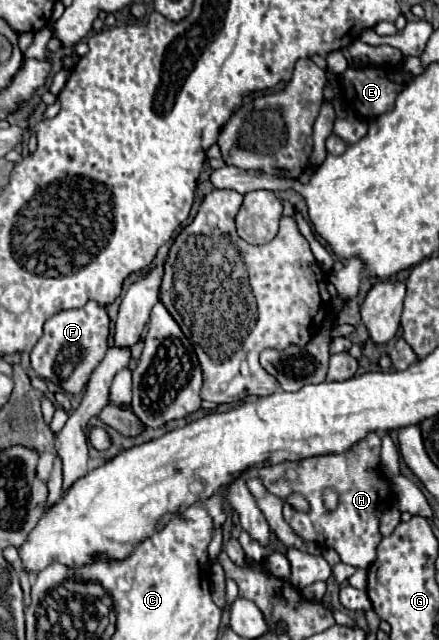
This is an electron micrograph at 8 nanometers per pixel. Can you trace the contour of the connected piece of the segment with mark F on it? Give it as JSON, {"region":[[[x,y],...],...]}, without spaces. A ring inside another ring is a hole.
{"region":[[[87,302],[85,308],[61,310],[45,322],[43,336],[31,350],[31,366],[41,376],[61,386],[69,394],[81,394],[91,380],[91,372],[101,364],[107,352],[109,316],[103,306]]]}

